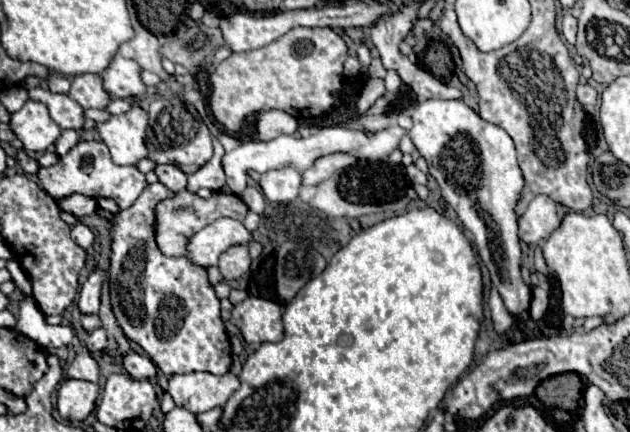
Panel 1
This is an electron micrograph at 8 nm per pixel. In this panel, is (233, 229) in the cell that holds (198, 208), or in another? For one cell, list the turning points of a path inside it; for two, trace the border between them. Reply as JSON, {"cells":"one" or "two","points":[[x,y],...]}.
{"cells":"two","points":[[187,248],[191,238],[197,232],[203,231],[203,228],[206,228],[209,224],[214,224],[215,220],[219,218],[229,217],[243,221]]}

